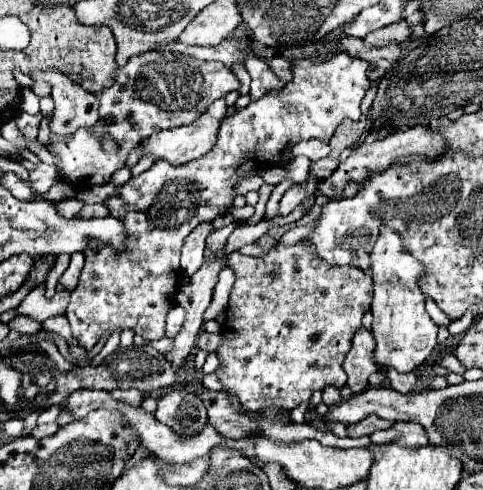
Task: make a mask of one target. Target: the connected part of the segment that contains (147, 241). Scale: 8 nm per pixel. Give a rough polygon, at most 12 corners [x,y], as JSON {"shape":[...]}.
{"shape":[[293,63],[207,155],[105,201],[127,249],[89,245],[65,313],[79,347],[163,339],[183,239],[257,165],[359,119],[369,65]]}

